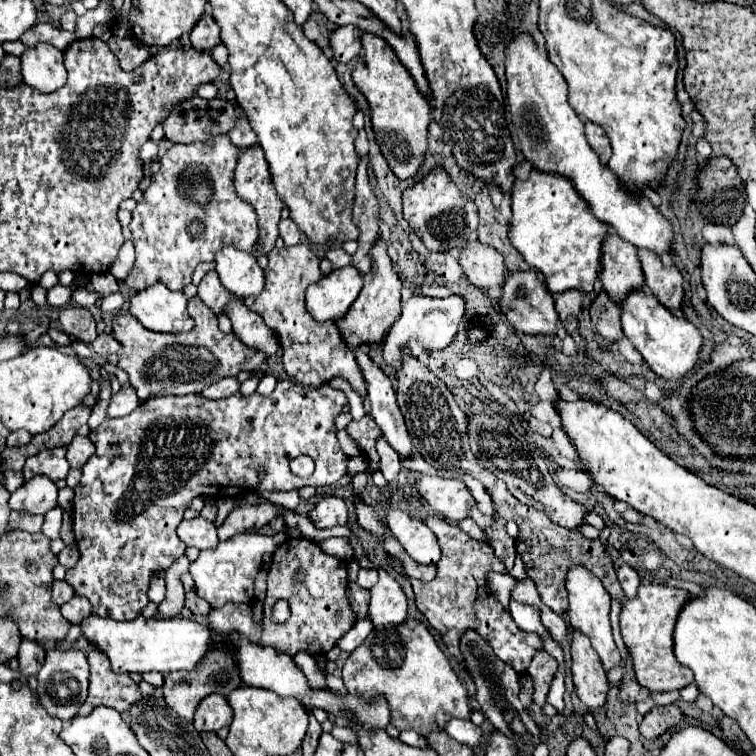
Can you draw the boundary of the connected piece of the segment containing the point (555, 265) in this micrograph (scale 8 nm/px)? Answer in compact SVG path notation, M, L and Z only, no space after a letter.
M532 169L526 181L516 179L512 187L512 245L522 253L524 261L544 275L550 293L578 289L590 293L600 275L602 241L610 227L598 221L588 201L580 197L572 179L558 177L558 173L544 173Z

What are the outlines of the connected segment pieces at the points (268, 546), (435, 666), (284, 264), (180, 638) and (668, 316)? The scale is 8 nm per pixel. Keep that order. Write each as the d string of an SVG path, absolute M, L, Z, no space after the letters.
M238 533L224 543L218 543L212 551L200 551L198 559L190 563L190 575L196 583L196 593L206 599L212 609L220 609L224 603L250 603L252 601L252 583L256 573L262 567L266 553L274 553L288 537L284 533L260 535L260 533Z
M408 617L400 625L380 625L380 629L374 629L372 635L374 637L368 637L360 647L356 647L350 653L350 657L342 667L342 679L350 693L362 693L364 697L384 693L392 709L392 725L396 725L400 731L414 729L418 735L424 737L434 731L444 731L448 721L454 717L470 719L472 707L468 701L468 691L464 683L458 679L458 675L454 673L448 657L434 641L432 633L424 627L424 623Z
M296 245L296 247L282 247L272 249L268 253L268 265L264 269L266 273L266 285L262 293L256 297L246 297L244 305L258 313L266 327L270 327L282 345L282 365L290 379L298 381L300 385L324 385L332 381L334 377L346 379L352 389L364 397L366 395L366 381L360 373L360 367L356 365L356 357L348 343L344 343L344 337L340 335L334 321L318 323L310 317L304 305L304 293L306 287L320 281L320 259L310 251L308 245Z
M92 613L80 625L82 625L82 635L108 655L112 669L126 673L134 671L170 673L182 669L190 671L204 659L204 653L212 649L212 637L214 637L214 629L210 625L202 625L194 619L184 619L184 617L144 619L140 615L132 621L116 621L108 617L96 617Z
M634 291L622 301L622 329L624 335L638 349L638 353L644 357L644 361L650 365L650 369L666 381L682 379L700 361L704 345L700 331L688 319L670 313L664 305L656 301L652 293Z

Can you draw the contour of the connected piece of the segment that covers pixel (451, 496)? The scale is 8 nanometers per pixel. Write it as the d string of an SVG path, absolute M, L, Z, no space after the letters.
M420 477L418 493L426 503L438 513L454 523L470 517L470 509L476 507L476 501L466 487L466 483L458 479L440 479L440 477Z

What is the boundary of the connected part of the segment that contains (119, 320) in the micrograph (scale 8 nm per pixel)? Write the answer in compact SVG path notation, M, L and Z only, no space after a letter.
M192 297L188 301L188 313L200 323L188 333L154 333L142 327L130 313L118 313L114 317L114 339L122 345L118 353L118 367L130 377L138 397L146 401L156 395L188 395L202 393L204 387L220 381L222 377L236 377L240 371L256 371L266 361L264 353L248 349L236 333L222 333L218 329L218 317L200 301Z

